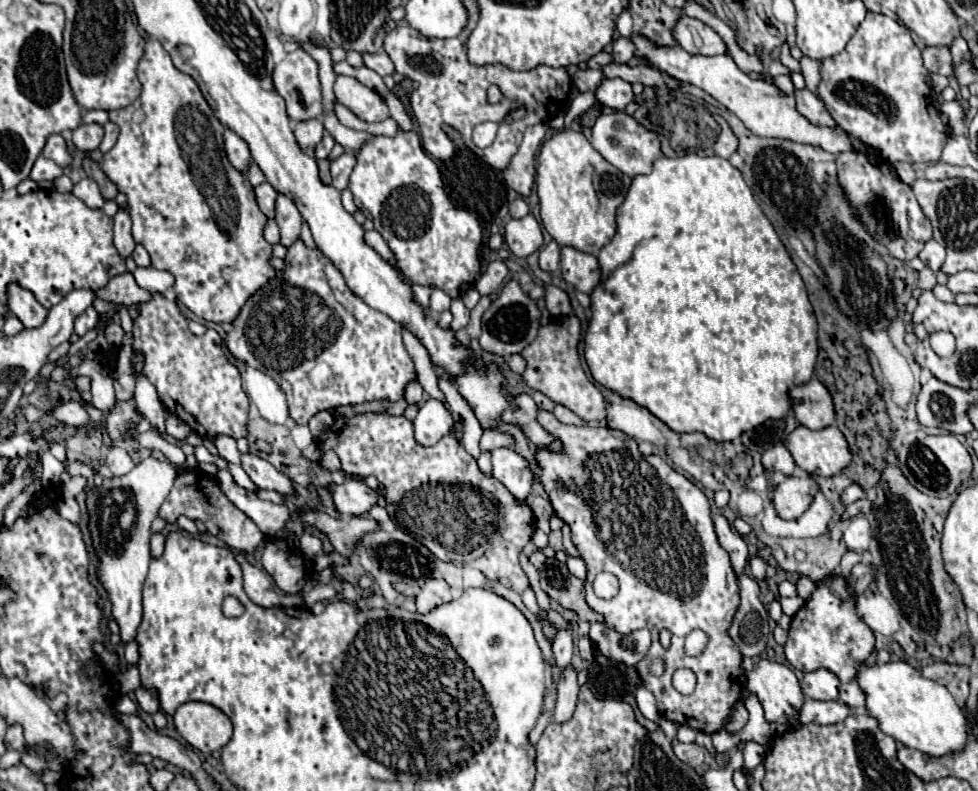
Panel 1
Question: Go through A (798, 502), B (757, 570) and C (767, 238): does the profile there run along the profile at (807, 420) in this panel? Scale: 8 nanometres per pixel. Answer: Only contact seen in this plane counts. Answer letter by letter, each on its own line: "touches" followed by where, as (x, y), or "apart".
A: apart
B: apart
C: touches (795, 397)

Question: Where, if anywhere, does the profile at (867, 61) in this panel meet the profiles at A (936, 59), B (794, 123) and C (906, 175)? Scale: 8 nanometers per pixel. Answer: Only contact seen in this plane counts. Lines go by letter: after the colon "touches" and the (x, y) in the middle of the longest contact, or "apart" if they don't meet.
A: touches (923, 63)
B: touches (843, 129)
C: touches (905, 162)

